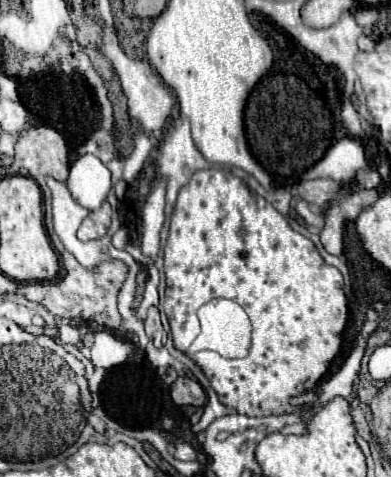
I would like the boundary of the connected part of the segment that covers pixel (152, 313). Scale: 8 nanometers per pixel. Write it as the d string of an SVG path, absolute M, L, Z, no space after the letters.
M152 306L148 310L148 318L144 320L144 326L146 326L146 334L152 338L154 346L156 348L162 348L164 342L166 342L166 332L162 328L162 322L160 322L160 312L156 306Z

